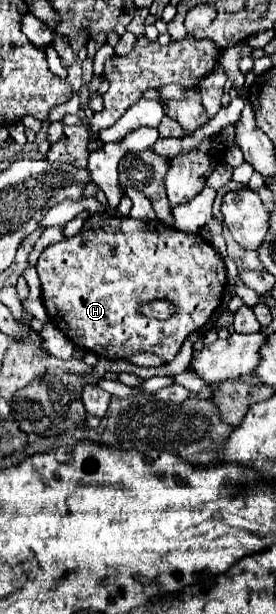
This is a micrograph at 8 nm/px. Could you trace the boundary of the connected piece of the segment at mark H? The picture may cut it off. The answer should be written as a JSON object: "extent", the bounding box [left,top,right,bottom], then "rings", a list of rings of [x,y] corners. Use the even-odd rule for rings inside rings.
{"extent":[35,212,227,362],"rings":[[[109,212],[91,214],[85,222],[85,228],[79,234],[47,246],[39,256],[35,268],[39,272],[41,298],[49,320],[75,346],[107,360],[119,360],[139,352],[151,352],[163,358],[165,362],[171,362],[181,350],[185,338],[211,320],[227,288],[227,272],[223,258],[203,236],[179,232],[177,228],[163,226],[163,222],[159,220],[139,222],[135,218],[113,216]],[[71,244],[81,244],[81,262],[79,252],[73,250]],[[151,300],[173,302],[175,314],[169,320],[153,320],[137,314],[137,308]]]}

